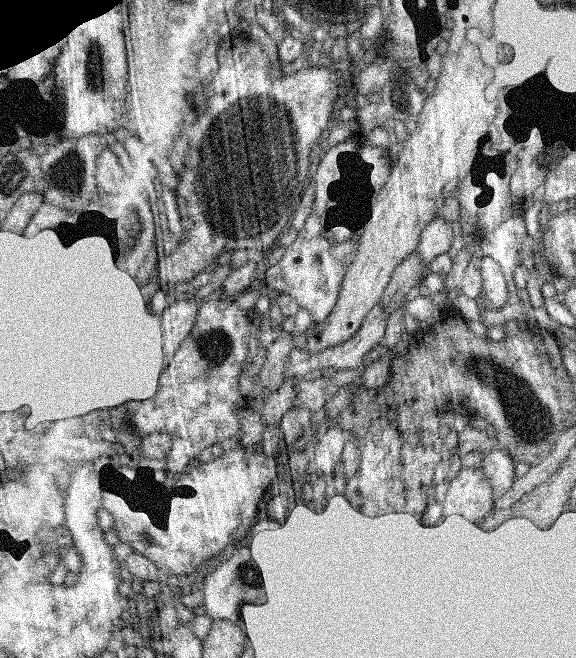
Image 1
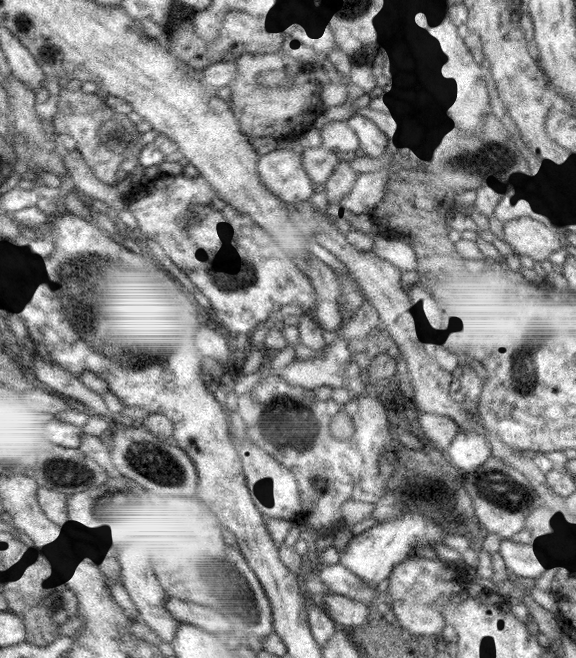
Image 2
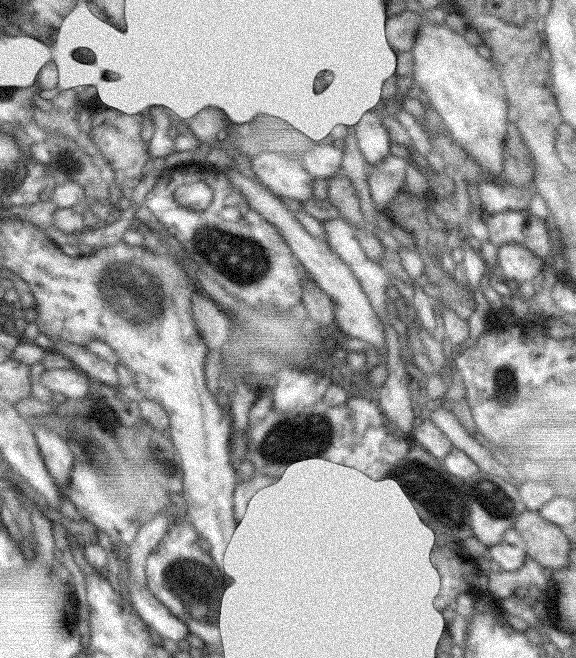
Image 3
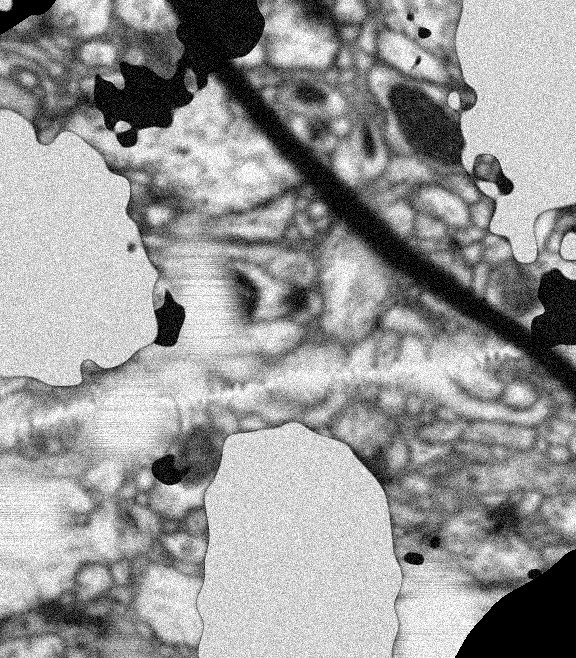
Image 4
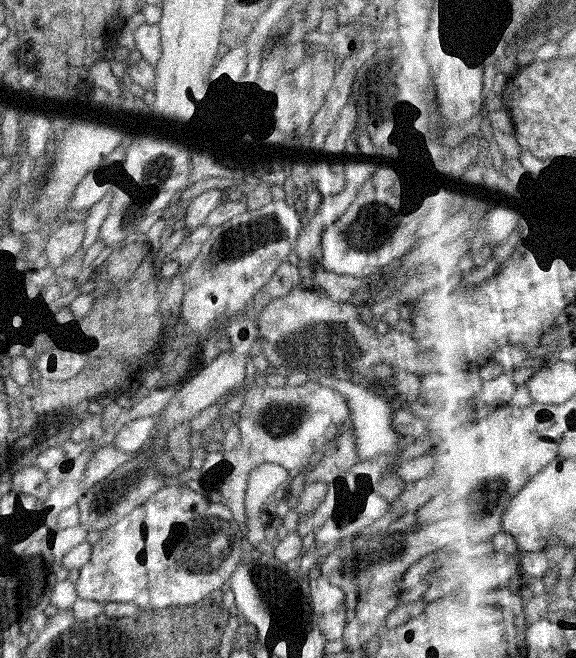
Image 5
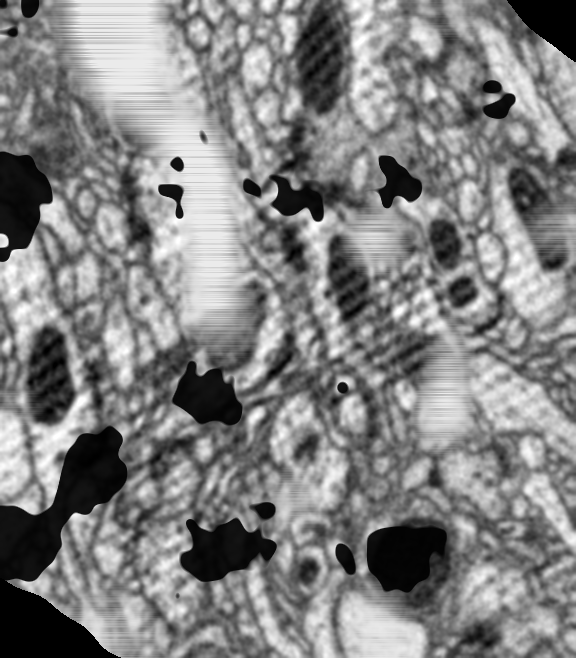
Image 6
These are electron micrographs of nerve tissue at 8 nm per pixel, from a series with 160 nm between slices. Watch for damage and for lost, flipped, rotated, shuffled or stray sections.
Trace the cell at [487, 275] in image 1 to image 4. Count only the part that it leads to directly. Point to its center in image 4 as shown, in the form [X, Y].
[197, 471]

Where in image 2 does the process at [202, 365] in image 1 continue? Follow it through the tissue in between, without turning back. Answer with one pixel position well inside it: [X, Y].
[291, 426]

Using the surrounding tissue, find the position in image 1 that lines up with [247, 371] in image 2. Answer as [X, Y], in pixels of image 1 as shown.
[239, 301]

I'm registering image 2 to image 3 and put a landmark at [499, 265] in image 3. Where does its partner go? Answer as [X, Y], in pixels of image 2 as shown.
[507, 243]

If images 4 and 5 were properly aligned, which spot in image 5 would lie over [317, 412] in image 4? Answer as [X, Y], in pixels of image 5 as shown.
[199, 269]

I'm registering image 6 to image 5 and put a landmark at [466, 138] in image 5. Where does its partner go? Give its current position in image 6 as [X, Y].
[334, 629]

